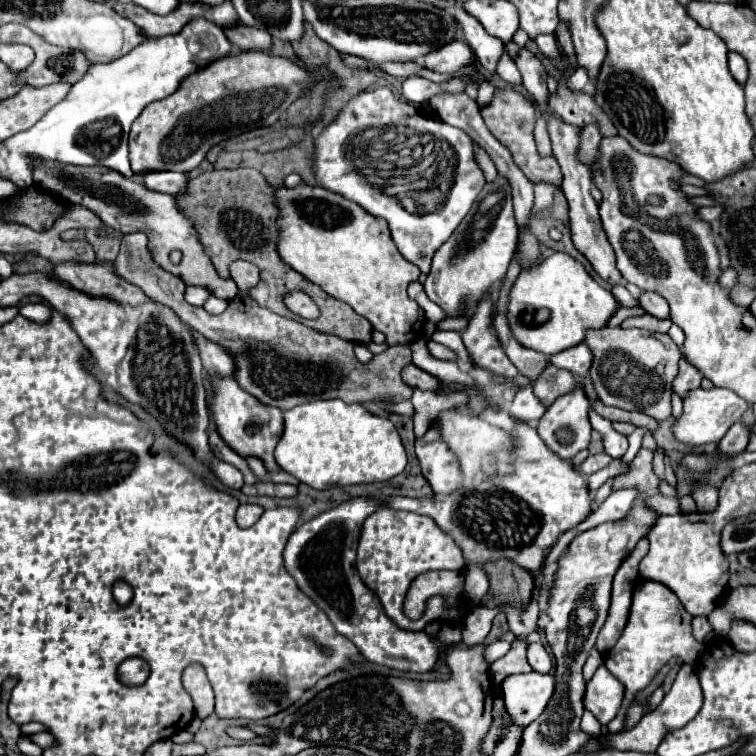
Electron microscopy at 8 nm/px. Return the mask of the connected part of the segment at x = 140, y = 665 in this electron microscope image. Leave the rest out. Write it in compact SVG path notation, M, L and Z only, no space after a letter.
M128 658L118 668L118 678L122 684L136 686L146 682L146 662L142 658Z

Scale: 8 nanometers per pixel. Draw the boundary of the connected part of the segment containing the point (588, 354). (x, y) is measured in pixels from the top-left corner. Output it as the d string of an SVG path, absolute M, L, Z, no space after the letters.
M578 344L574 348L568 348L564 352L558 352L558 354L550 356L550 362L556 364L558 368L570 370L580 380L586 380L588 370L592 366L592 350L586 344Z

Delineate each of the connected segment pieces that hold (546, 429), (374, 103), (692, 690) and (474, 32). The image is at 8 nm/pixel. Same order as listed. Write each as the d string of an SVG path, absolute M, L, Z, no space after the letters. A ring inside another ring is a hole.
M578 380L576 388L560 398L556 398L556 402L546 410L546 414L540 418L538 424L538 434L540 438L546 442L546 446L550 450L554 450L558 456L570 460L572 456L576 456L580 450L588 448L590 442L590 422L588 422L588 412L590 412L590 400L584 392L584 384Z
M388 88L362 92L348 102L340 116L320 134L312 162L316 180L326 190L360 204L372 216L384 218L390 224L392 240L396 242L400 254L412 260L424 274L430 272L434 252L448 240L448 236L452 236L486 184L484 172L474 162L472 140L466 132L460 132L442 120L422 116L420 108L402 102Z
M684 664L672 684L672 690L664 696L664 700L648 714L644 714L640 718L640 722L624 732L618 734L602 734L598 736L598 742L602 748L618 748L618 750L636 750L636 752L656 752L656 748L660 746L664 734L682 728L686 722L690 722L696 712L702 706L702 692L700 692L700 684L698 684L698 676L696 676L696 666Z
M456 8L454 18L460 24L464 38L472 46L472 50L474 50L478 62L482 64L482 68L488 70L488 72L494 72L496 64L498 64L498 60L504 52L504 42L490 36L484 30L484 26L474 16L468 16L468 12L464 12L462 8Z

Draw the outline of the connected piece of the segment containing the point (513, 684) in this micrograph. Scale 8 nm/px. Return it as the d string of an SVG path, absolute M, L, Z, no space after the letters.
M512 674L502 682L502 698L508 712L520 726L528 726L536 720L554 692L552 674Z

